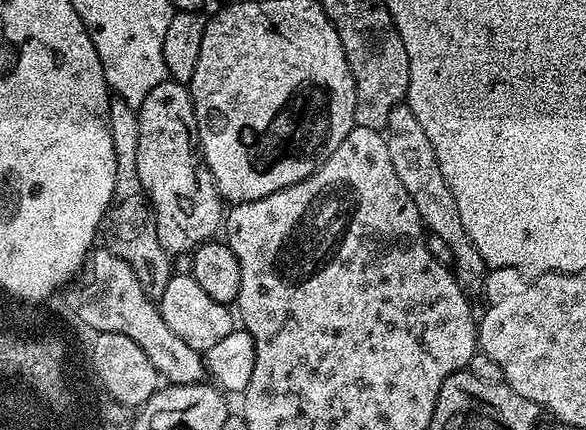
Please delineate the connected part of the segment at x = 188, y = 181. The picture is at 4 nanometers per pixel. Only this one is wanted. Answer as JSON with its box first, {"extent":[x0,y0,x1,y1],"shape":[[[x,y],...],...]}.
{"extent":[135,79,222,254],"shape":[[[166,79],[146,95],[146,99],[135,110],[138,139],[137,139],[137,177],[143,185],[144,196],[150,206],[150,217],[154,219],[154,228],[158,241],[168,254],[191,254],[205,241],[217,236],[216,228],[222,225],[222,198],[219,193],[209,192],[209,197],[196,193],[200,189],[200,177],[196,174],[198,169],[198,146],[194,140],[196,120],[192,106],[191,92],[181,82]]]}

